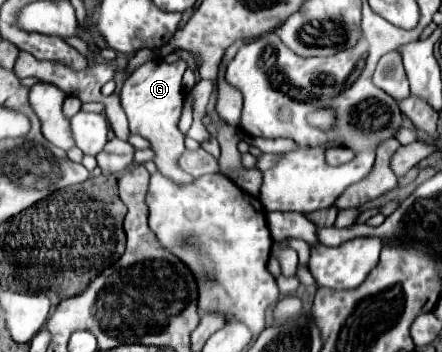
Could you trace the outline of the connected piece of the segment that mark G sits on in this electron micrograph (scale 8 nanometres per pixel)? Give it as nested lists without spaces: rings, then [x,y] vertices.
[[[157,59],[157,61],[143,63],[127,77],[119,95],[121,107],[129,119],[129,131],[133,135],[141,135],[151,143],[151,149],[157,153],[155,165],[159,167],[159,171],[181,185],[193,183],[193,177],[179,167],[179,157],[185,151],[185,135],[177,127],[183,111],[183,101],[185,101],[185,93],[181,85],[185,67],[187,67],[185,61],[165,63],[163,59]]]

